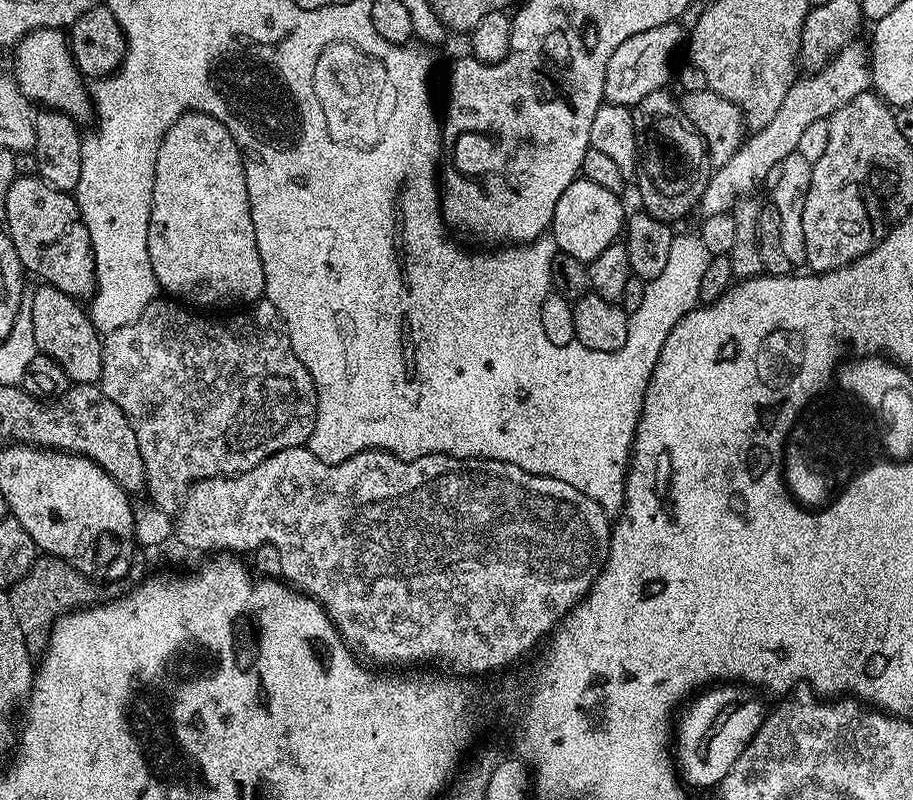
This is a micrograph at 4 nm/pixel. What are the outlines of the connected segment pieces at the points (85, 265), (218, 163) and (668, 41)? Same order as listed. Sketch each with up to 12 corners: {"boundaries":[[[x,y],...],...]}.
{"boundaries":[[[39,176],[6,194],[25,273],[91,297],[96,263],[75,195]],[[205,112],[166,130],[148,253],[169,297],[251,306],[244,156]],[[679,23],[626,38],[606,66],[604,98],[635,106],[673,79]]]}

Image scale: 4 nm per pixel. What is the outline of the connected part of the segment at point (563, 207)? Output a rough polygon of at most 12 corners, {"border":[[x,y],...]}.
{"border":[[583,178],[566,186],[550,229],[587,262],[626,223],[617,193]]}

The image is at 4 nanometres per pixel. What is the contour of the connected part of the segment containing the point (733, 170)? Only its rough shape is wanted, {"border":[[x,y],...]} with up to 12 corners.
{"border":[[860,42],[790,86],[778,114],[708,177],[701,217],[731,212],[800,135],[872,88]]}

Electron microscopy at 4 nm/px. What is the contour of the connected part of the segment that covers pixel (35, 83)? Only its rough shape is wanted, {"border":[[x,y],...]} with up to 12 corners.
{"border":[[39,28],[14,45],[26,99],[77,122],[93,115],[69,37]]}

